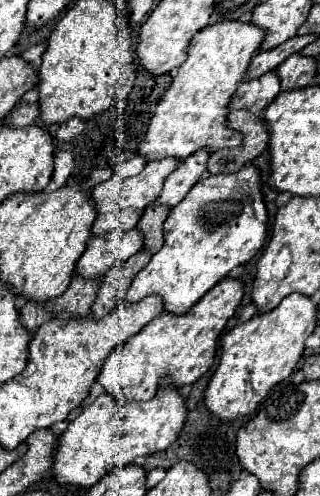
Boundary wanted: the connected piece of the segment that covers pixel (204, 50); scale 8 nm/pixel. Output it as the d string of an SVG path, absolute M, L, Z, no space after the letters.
M221 20L197 32L185 64L179 66L169 90L155 108L139 154L147 156L147 160L167 156L183 160L199 148L217 150L241 144L241 132L233 132L227 122L229 100L241 84L253 56L259 52L265 34L263 28L241 20Z

